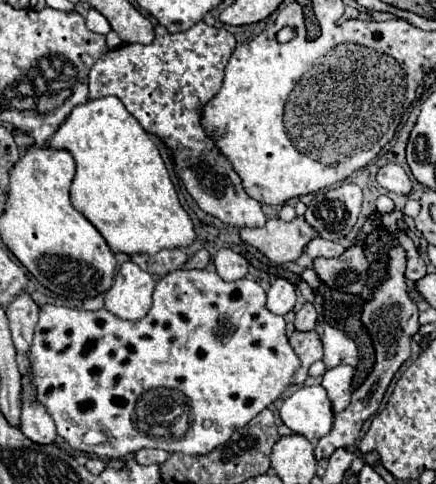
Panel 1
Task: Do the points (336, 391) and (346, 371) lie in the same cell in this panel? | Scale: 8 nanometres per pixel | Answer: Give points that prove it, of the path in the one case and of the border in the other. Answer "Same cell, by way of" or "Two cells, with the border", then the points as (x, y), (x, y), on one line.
Same cell, by way of (339, 381)

